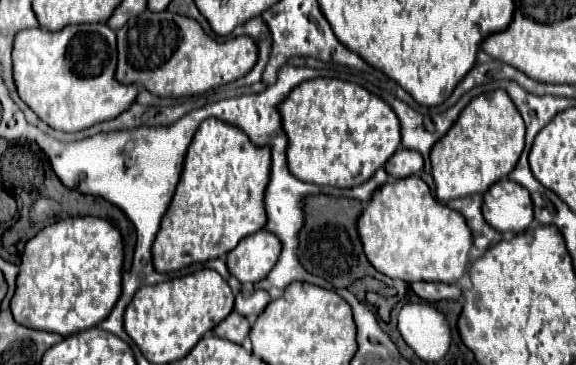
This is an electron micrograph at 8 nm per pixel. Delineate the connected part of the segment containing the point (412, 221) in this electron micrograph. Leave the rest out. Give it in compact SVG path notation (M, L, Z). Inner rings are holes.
M421 177L389 181L373 193L369 207L359 217L363 249L371 265L391 277L407 283L439 281L453 285L467 275L469 251L473 247L471 229L455 209L439 203Z

